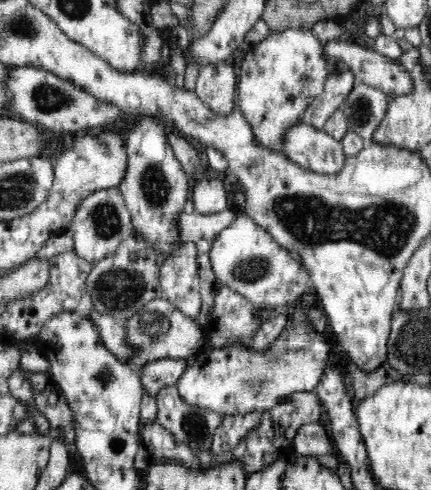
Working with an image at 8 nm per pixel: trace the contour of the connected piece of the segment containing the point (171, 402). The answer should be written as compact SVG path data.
M175 384L161 388L155 398L157 422L173 435L177 443L185 444L193 451L212 449L214 435L222 422L221 415L179 400Z

